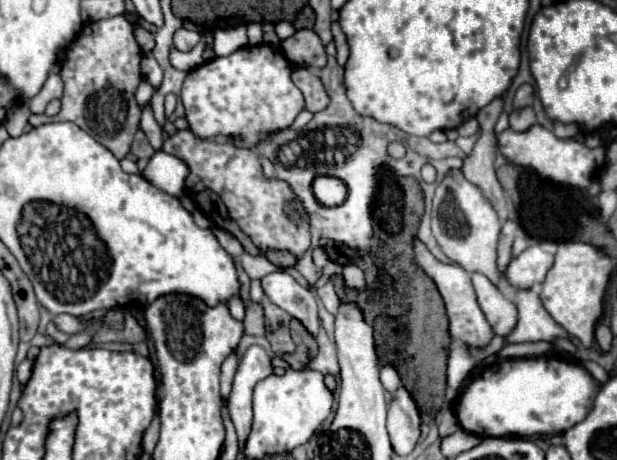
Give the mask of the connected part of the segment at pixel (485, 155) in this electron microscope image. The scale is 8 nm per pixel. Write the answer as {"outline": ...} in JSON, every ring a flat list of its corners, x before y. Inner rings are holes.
{"outline":[[495,98,491,104,487,104,477,112,477,122,481,124,481,136,471,154,465,156,463,172,469,182,477,184,485,192,485,196,497,210,499,218,505,220,509,216,509,206,505,202,503,188,495,176,495,156,497,156,495,124,501,110,503,110,503,98]]}

